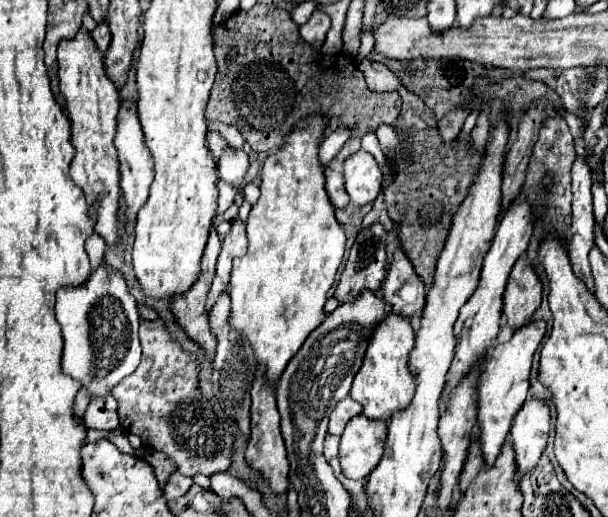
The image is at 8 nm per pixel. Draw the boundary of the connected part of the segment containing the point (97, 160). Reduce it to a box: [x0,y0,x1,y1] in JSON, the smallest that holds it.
[58,30,120,246]

